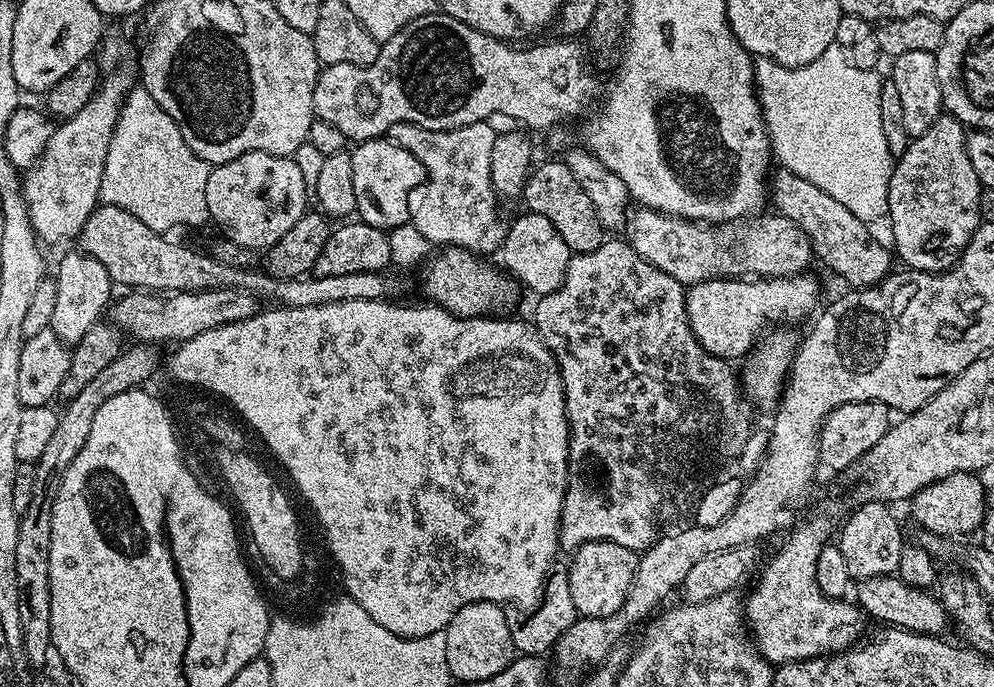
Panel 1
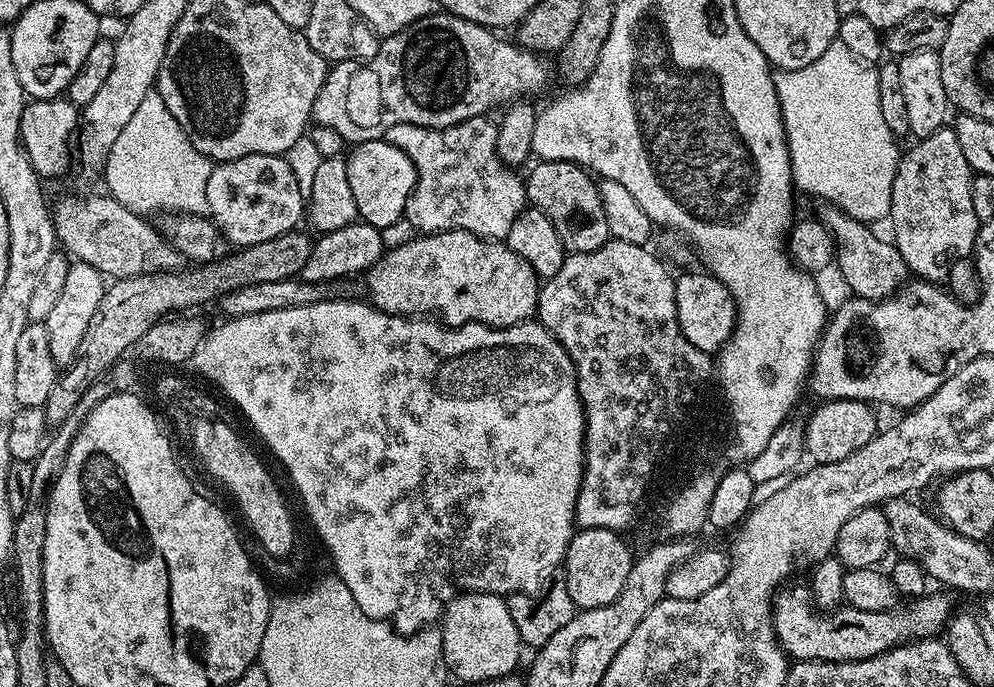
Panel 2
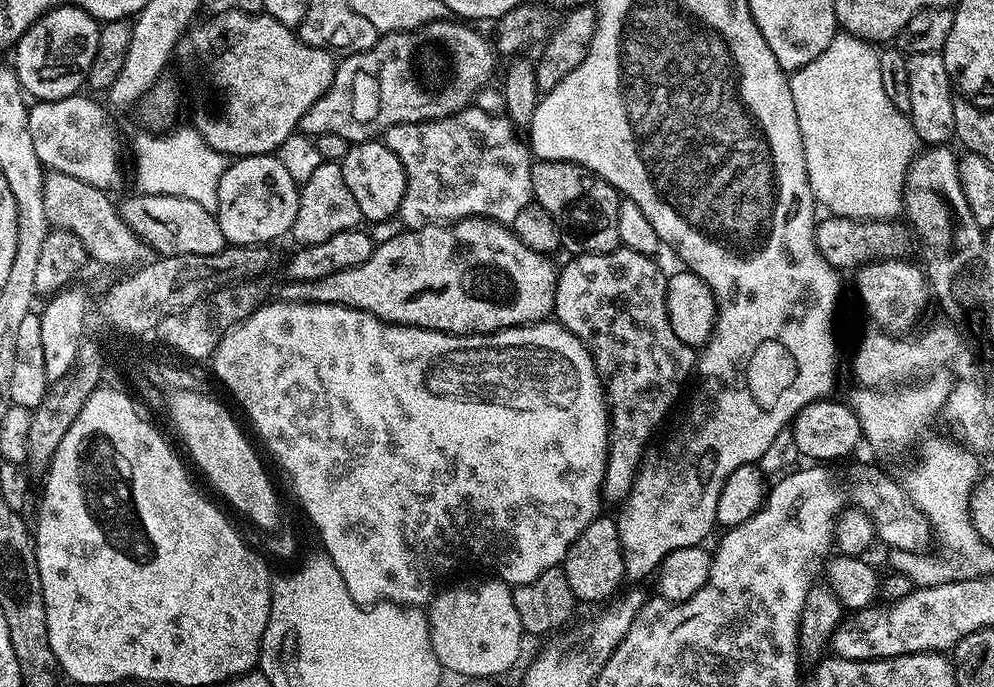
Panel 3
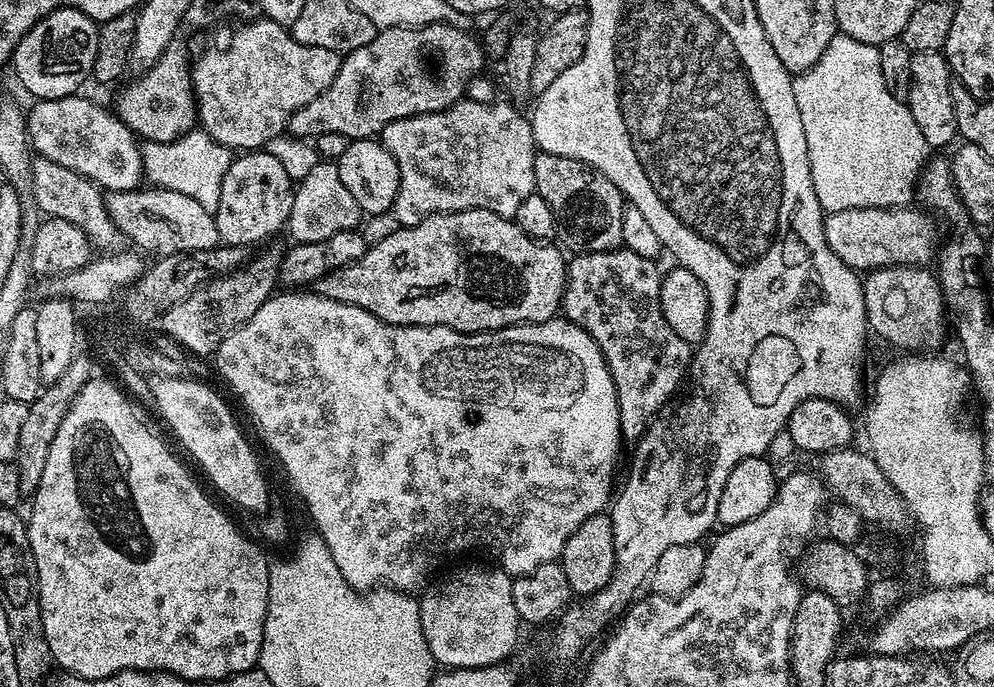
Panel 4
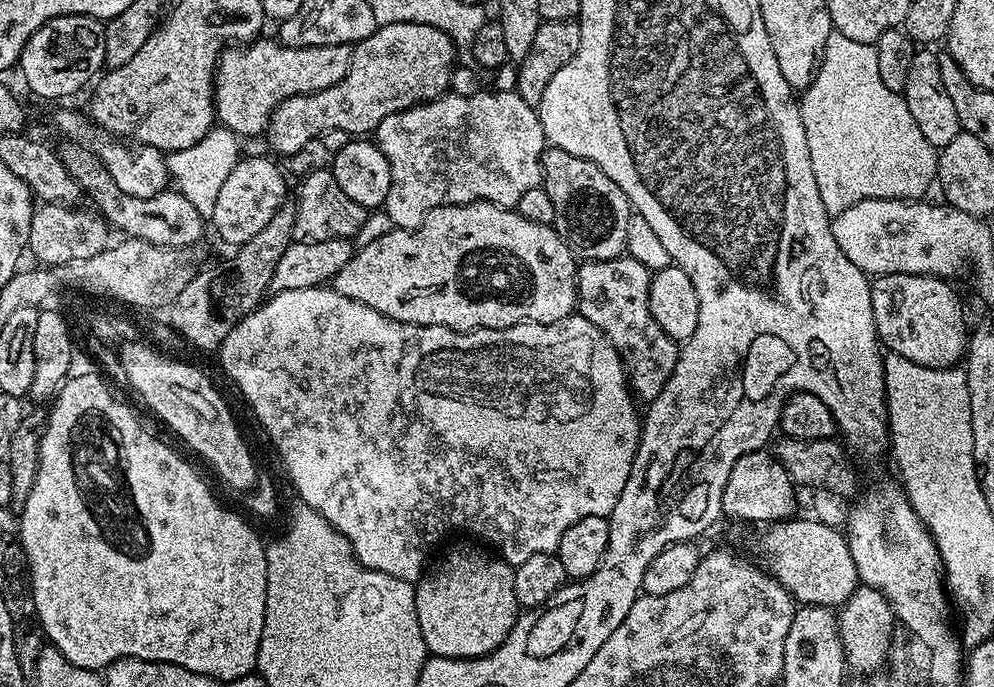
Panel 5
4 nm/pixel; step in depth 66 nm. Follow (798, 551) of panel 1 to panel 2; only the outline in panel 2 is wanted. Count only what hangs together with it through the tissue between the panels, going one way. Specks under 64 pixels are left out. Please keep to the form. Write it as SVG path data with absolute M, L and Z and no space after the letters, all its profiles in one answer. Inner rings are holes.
M807 587L787 588L774 601L772 624L776 627L776 636L784 651L796 662L841 664L874 658L883 652L899 648L901 644L927 640L943 633L954 612L951 598L943 596L948 595L943 591L915 597L911 602L905 603L908 604L905 608L897 606L889 612L841 606L827 613L812 603L812 593Z

